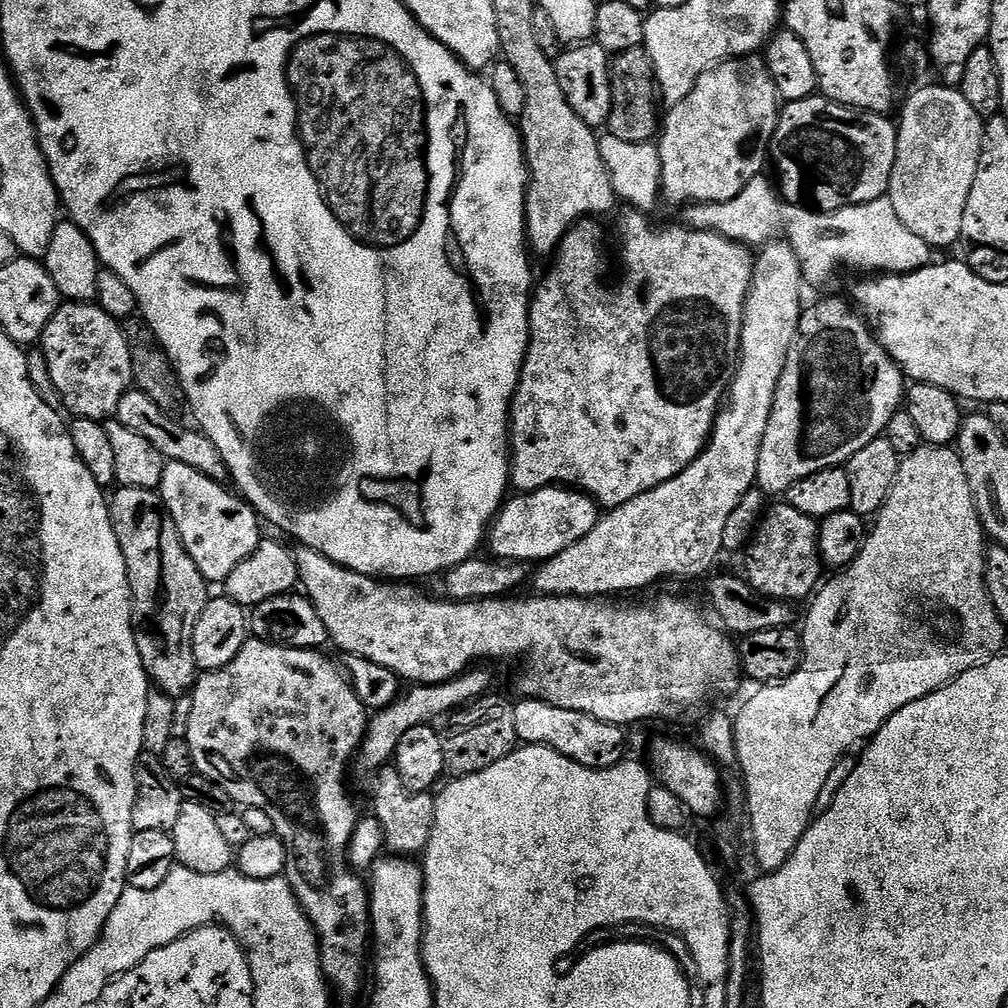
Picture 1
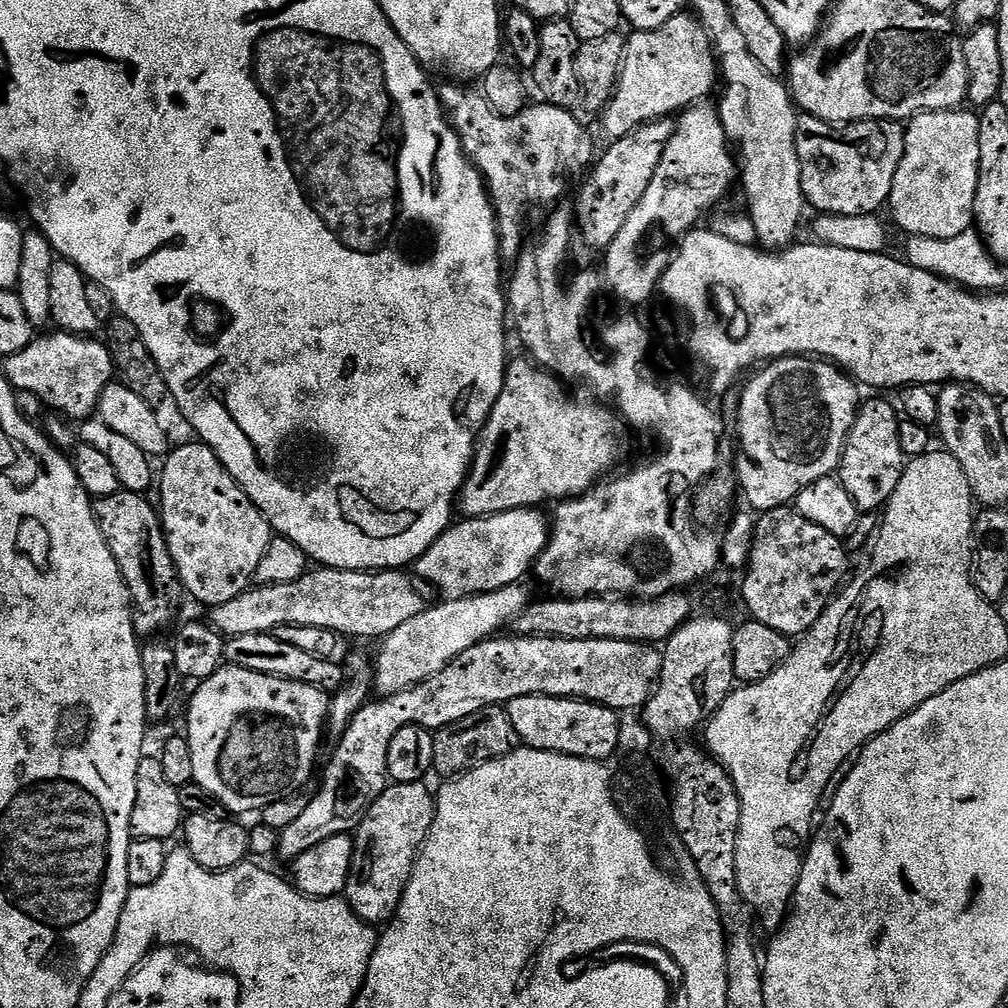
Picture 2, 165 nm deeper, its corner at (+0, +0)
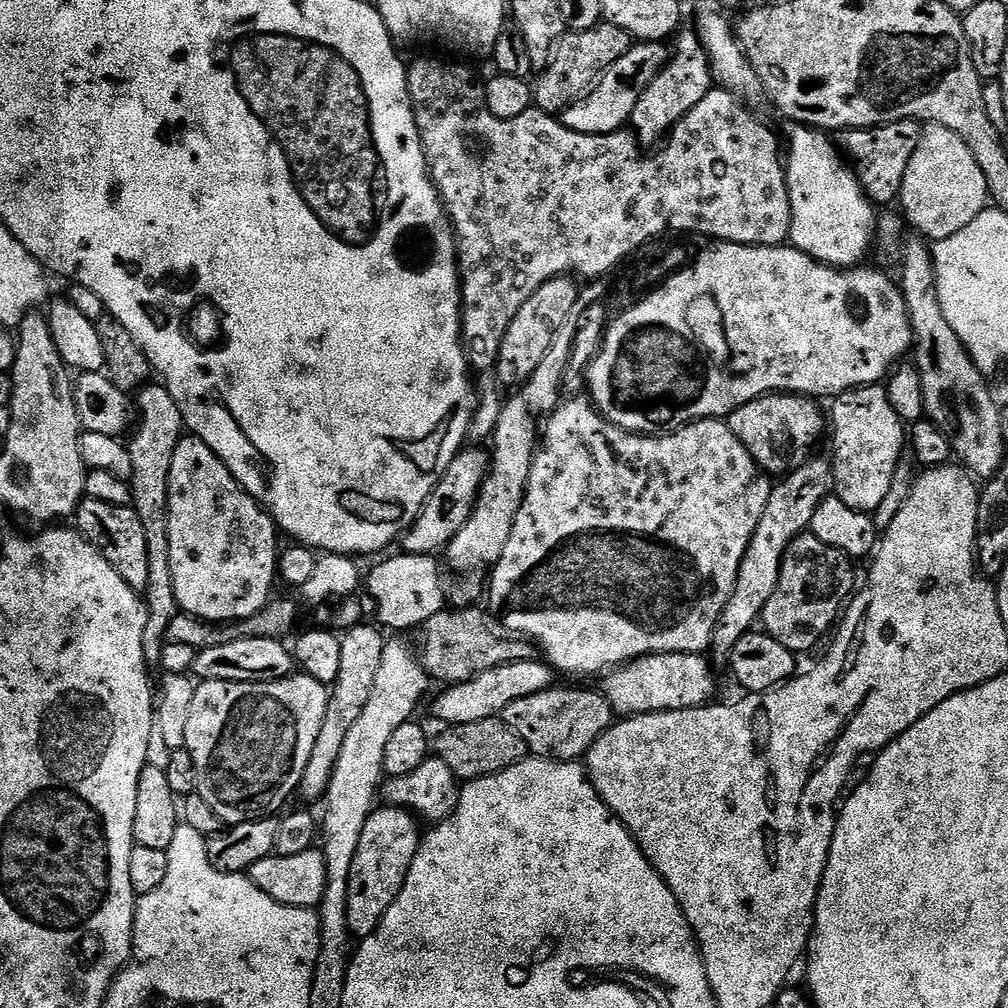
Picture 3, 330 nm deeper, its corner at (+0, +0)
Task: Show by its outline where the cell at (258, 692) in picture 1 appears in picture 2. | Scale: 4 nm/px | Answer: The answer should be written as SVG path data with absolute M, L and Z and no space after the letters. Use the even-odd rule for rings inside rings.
M233 664L221 666L210 678L199 681L196 693L192 696L192 701L188 704L188 731L186 737L190 744L190 753L193 758L194 772L193 781L198 786L202 786L202 790L216 799L217 805L221 809L229 808L229 813L240 814L236 812L254 812L259 813L261 809L276 803L285 797L291 797L293 794L301 791L300 787L307 782L312 776L312 771L316 768L316 751L320 748L321 738L326 732L326 721L328 718L329 693L324 692L321 688L315 688L309 684L302 682L294 682L293 680L283 680L277 676L267 676L266 674L258 674L254 670L246 670L239 668Z

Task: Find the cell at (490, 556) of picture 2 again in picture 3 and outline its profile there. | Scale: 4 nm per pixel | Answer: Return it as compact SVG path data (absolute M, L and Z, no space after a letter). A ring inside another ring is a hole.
M398 553L378 565L366 576L366 588L374 598L379 618L394 630L421 627L446 606L444 580L438 574L436 558L431 555Z

